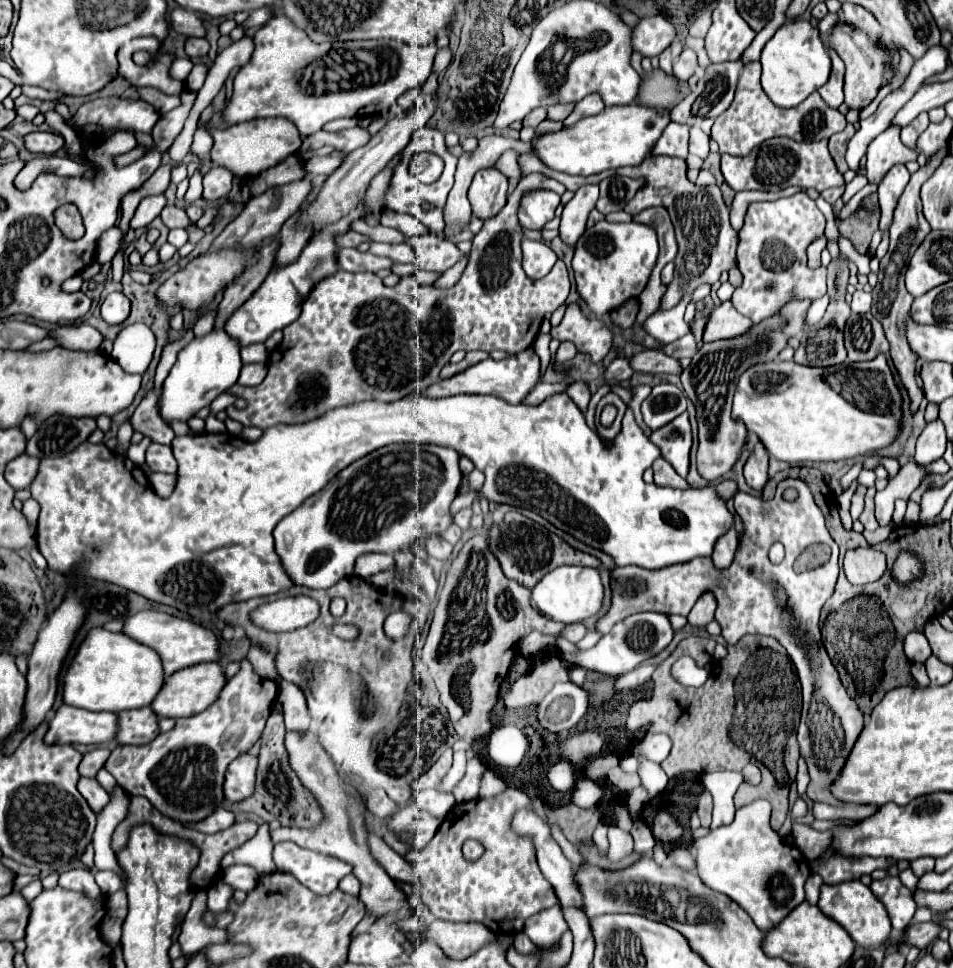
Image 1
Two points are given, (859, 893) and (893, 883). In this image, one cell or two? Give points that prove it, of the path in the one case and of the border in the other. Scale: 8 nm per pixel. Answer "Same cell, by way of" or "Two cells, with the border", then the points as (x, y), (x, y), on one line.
Two cells, with the border (869, 886), (874, 895), (877, 895), (878, 899), (881, 899), (887, 907), (893, 936)

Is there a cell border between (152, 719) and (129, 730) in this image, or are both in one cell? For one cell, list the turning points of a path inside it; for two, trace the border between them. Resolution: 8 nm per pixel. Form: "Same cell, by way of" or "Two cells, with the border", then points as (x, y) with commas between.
Same cell, by way of (143, 730)

